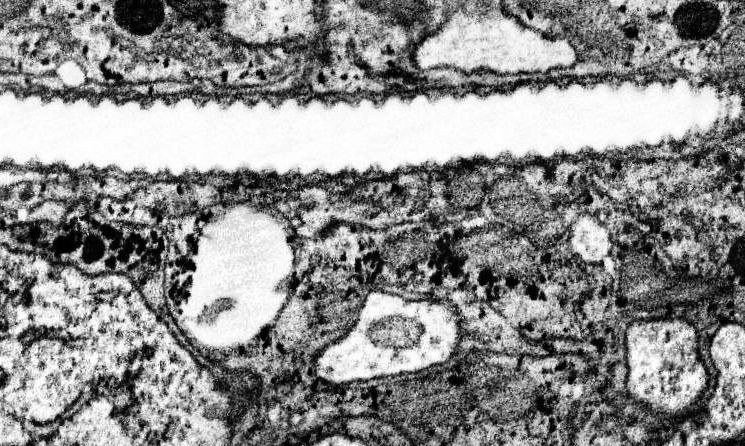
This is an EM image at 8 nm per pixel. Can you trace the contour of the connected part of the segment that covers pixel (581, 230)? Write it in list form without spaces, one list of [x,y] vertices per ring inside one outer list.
[[[580,212],[570,226],[570,250],[588,264],[600,264],[610,254],[612,242],[608,228],[596,214]]]

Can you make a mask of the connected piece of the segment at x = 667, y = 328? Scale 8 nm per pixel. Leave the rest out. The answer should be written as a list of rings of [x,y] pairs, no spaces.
[[[684,318],[634,320],[626,328],[626,394],[646,414],[682,416],[708,388],[708,370],[698,354],[698,330]]]

